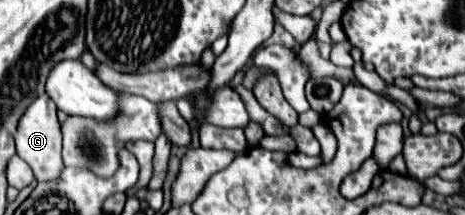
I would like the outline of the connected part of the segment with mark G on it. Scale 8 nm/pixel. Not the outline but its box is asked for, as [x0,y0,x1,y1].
[16,94,62,182]

